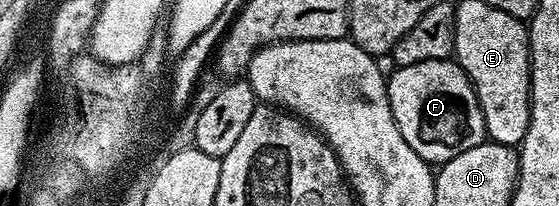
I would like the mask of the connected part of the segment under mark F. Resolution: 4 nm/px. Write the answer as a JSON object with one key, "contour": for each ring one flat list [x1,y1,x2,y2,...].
{"contour":[[454,59,417,62,413,66,396,67,394,71,386,77,389,106,401,138,413,146,422,160,438,166,487,140,485,118,475,87]]}

